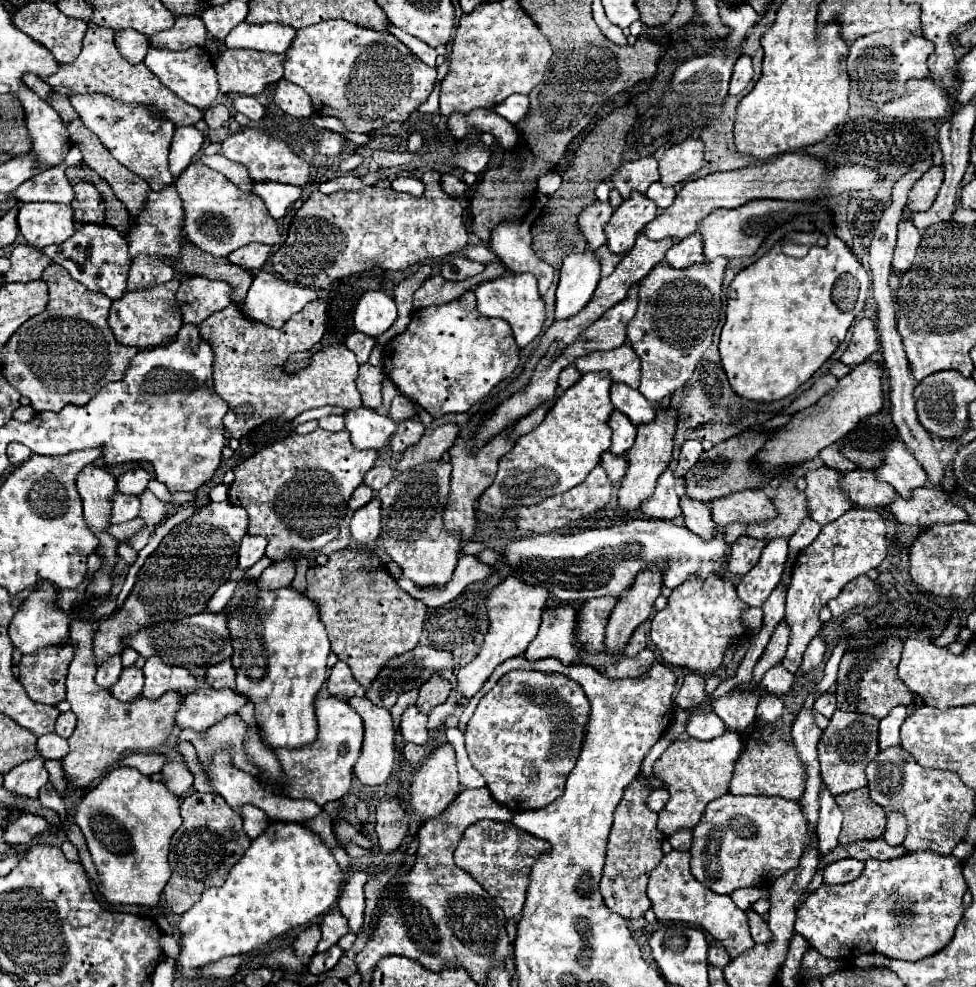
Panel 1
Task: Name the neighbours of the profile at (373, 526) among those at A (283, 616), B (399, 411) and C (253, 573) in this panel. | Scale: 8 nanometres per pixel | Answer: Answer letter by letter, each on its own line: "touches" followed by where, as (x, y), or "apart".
A: apart
B: apart
C: apart

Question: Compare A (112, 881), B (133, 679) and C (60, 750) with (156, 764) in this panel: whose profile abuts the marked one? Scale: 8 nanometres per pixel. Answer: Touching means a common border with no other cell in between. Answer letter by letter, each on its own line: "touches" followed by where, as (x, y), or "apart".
A: touches (136, 768)
B: apart
C: apart

